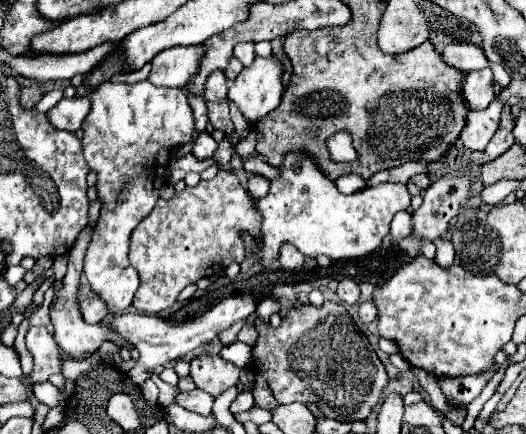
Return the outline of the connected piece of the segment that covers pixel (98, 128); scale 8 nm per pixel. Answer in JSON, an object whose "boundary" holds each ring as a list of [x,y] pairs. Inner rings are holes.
{"boundary":[[[143,80],[137,84],[103,82],[93,94],[89,94],[93,106],[83,122],[83,154],[89,168],[97,172],[97,190],[99,198],[103,200],[103,208],[97,226],[93,228],[93,240],[87,248],[83,272],[91,288],[105,300],[109,312],[113,314],[123,314],[131,306],[133,294],[139,288],[139,276],[127,258],[131,232],[153,210],[155,202],[159,200],[159,188],[167,182],[167,166],[173,148],[177,144],[191,142],[191,134],[195,130],[193,112],[185,98],[185,92],[187,90],[181,88],[159,88],[153,86],[149,80]]]}

